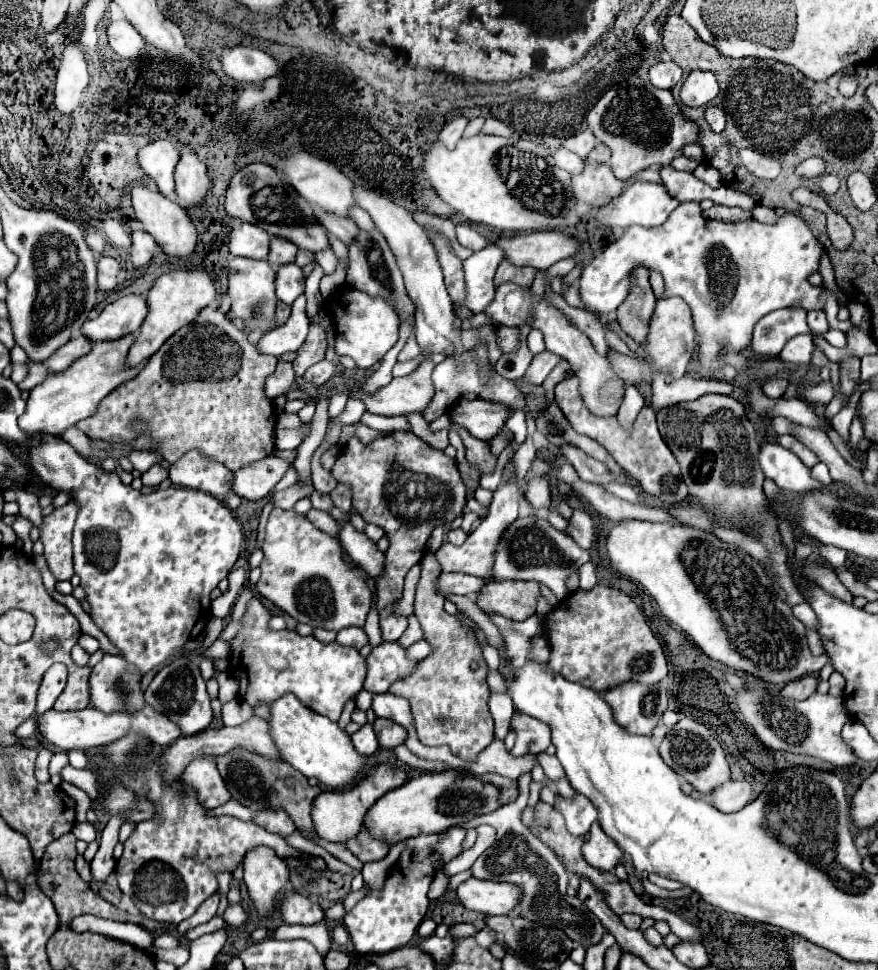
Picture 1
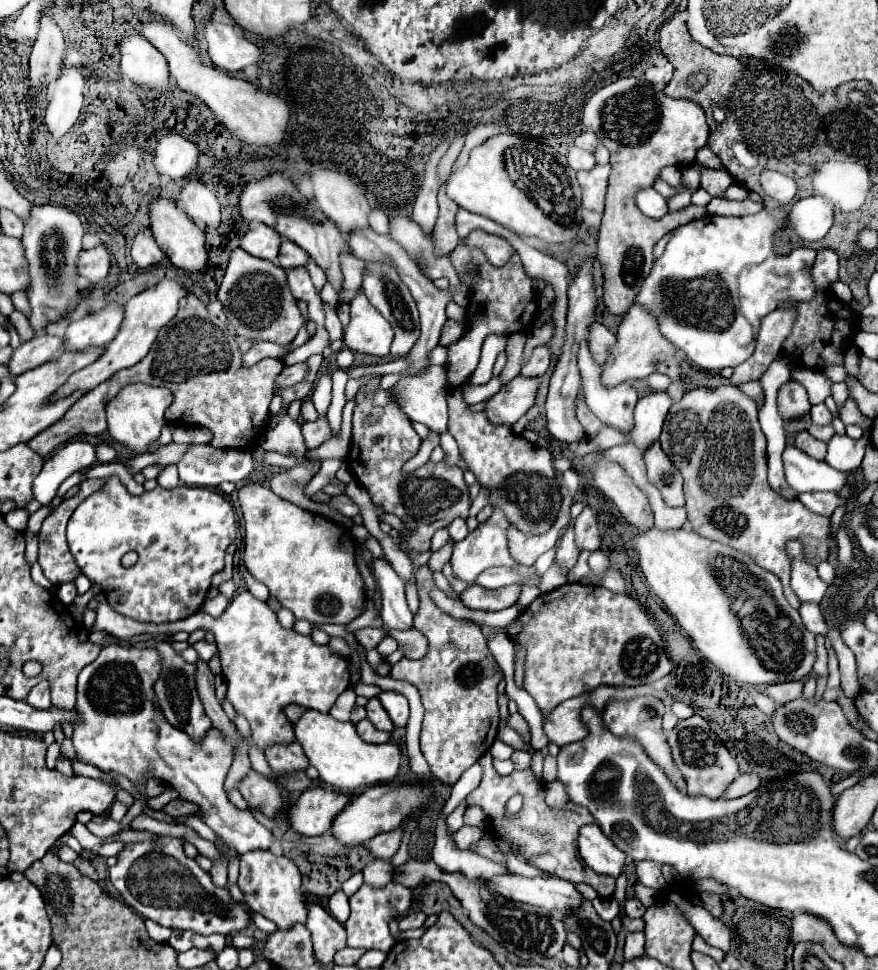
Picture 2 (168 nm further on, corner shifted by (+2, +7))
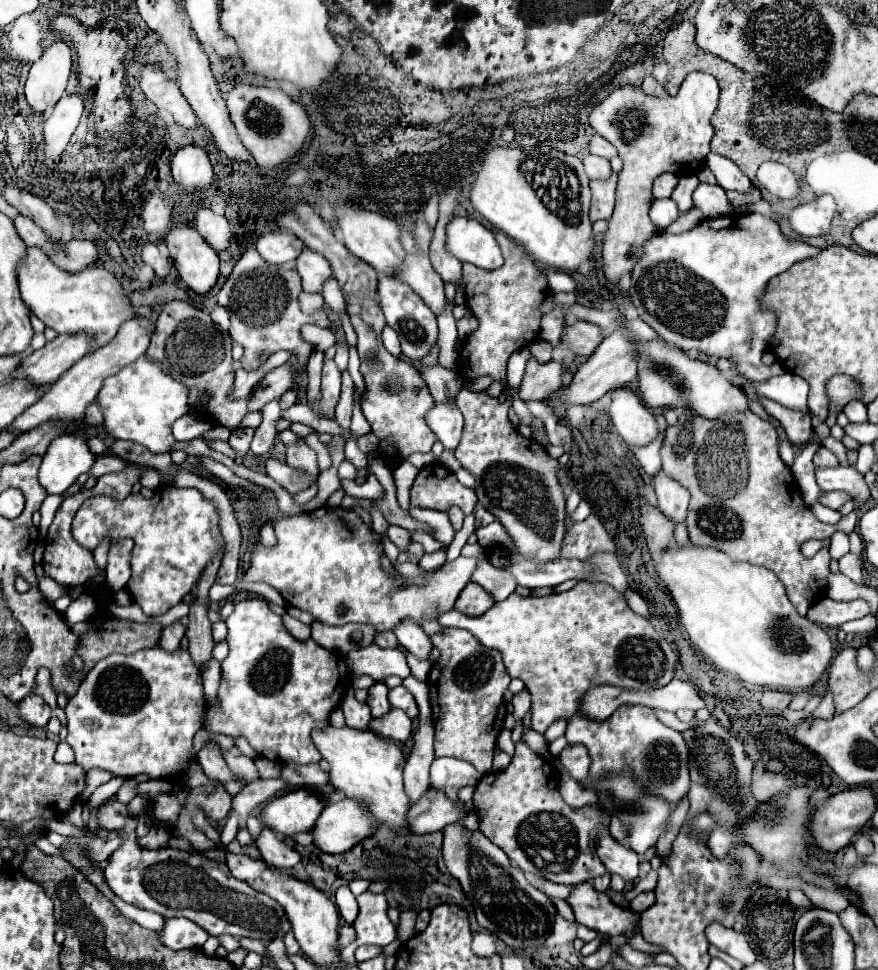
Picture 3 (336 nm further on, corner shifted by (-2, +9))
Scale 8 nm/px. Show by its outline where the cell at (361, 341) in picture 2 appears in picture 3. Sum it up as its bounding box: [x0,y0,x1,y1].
[382,327,400,357]

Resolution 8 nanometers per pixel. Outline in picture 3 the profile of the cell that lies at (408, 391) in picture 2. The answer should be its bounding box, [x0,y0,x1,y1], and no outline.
[426,401,462,449]

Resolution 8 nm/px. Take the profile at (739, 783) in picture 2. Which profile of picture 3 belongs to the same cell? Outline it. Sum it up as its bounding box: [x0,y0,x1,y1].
[750,771,790,801]

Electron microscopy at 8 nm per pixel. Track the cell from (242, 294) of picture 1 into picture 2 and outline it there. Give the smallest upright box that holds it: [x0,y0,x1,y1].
[216,249,304,345]

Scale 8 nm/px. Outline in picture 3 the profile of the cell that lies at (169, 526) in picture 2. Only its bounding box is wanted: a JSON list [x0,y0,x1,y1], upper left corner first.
[72,487,224,615]

